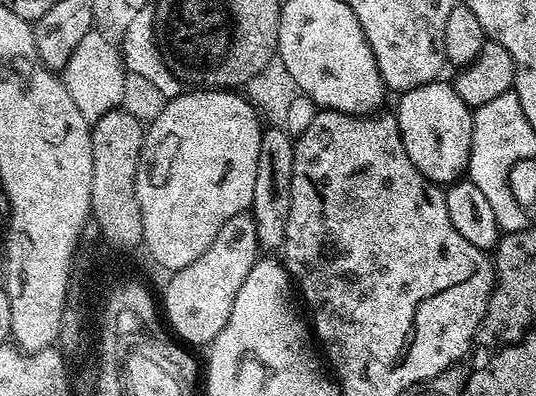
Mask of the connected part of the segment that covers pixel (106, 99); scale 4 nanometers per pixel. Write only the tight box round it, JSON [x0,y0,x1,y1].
[62,29,126,121]

